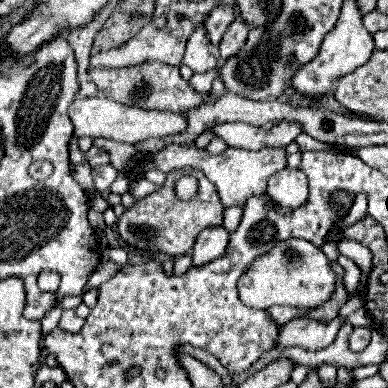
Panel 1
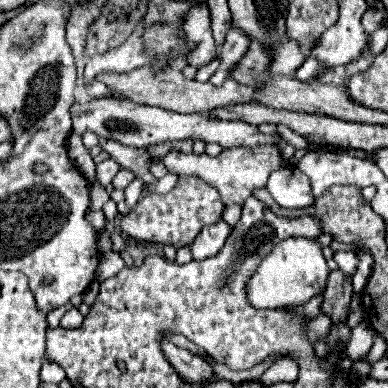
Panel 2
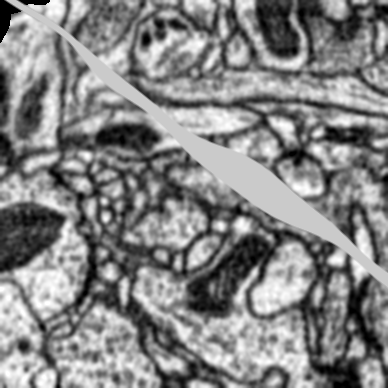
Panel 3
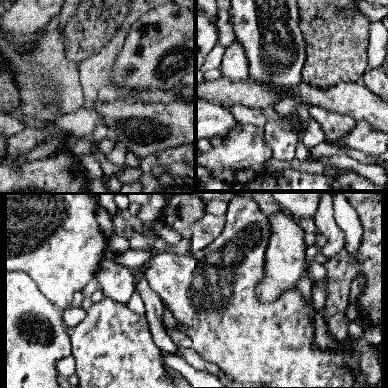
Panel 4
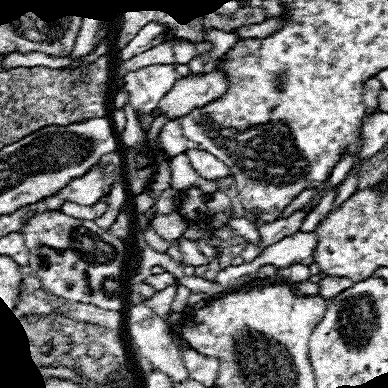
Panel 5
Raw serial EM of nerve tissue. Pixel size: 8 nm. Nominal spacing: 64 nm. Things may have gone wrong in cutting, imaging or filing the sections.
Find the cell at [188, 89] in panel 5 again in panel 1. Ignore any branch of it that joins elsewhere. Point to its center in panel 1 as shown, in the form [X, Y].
[296, 273]

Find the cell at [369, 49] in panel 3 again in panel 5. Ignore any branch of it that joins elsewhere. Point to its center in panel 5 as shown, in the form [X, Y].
[14, 103]

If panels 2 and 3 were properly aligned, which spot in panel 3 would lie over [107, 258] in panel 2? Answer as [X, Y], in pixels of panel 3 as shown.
[100, 270]

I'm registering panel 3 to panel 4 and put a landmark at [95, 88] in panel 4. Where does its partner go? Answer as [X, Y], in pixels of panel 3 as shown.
[89, 102]

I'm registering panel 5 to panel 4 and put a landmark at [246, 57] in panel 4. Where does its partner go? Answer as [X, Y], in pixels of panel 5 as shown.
[64, 182]

